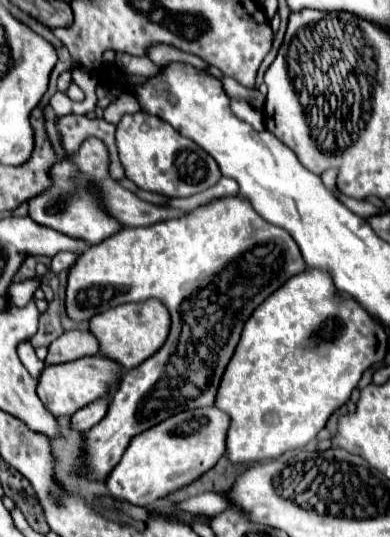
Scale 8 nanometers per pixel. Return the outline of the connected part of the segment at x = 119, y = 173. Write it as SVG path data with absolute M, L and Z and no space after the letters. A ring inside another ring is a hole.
M66 115L58 119L58 129L62 135L62 143L68 153L78 151L84 139L88 137L98 137L106 147L110 155L110 165L108 171L114 179L124 177L124 171L120 167L118 155L116 155L116 145L114 145L114 131L116 127L104 119L90 119L86 115Z

